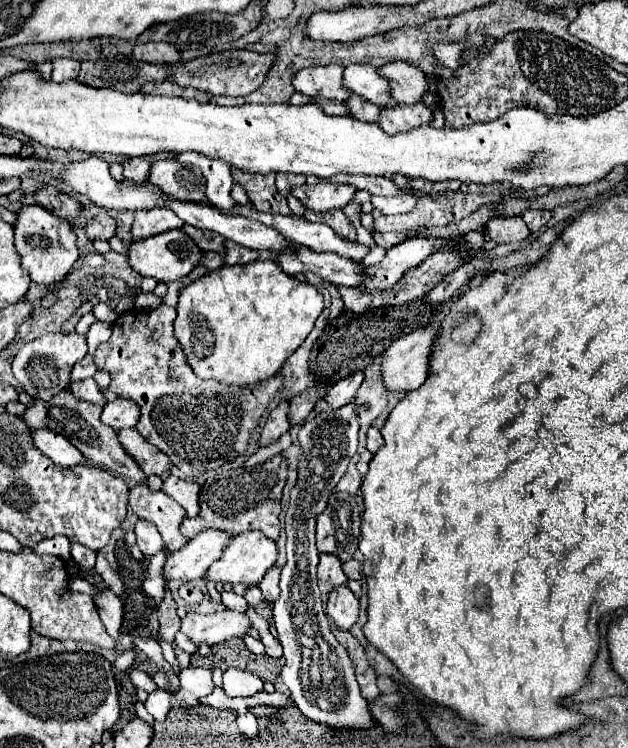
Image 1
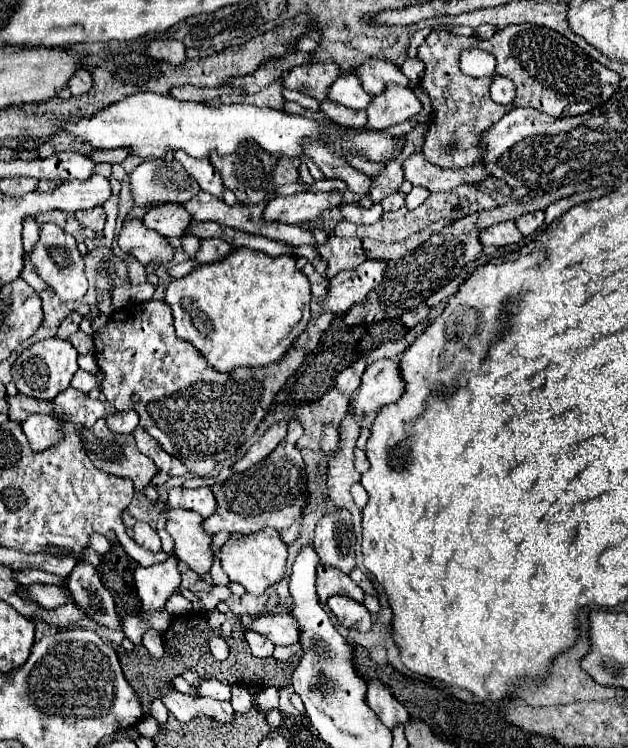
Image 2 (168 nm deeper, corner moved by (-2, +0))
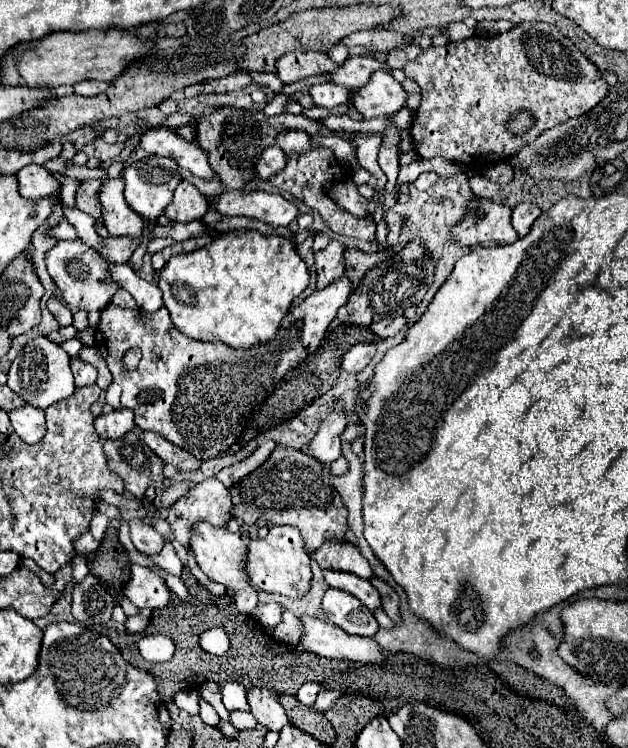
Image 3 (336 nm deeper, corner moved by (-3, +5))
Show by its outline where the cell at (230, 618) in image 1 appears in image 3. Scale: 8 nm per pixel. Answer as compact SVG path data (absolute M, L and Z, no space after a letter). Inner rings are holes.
M310 615L300 617L302 633L300 643L306 651L322 657L346 659L361 663L382 663L385 656L369 637L348 635L332 623L324 623Z

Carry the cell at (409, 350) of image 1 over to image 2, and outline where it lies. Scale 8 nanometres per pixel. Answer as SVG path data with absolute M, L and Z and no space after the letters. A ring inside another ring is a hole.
M383 358L367 366L361 376L361 386L351 398L351 412L365 416L393 404L403 394L403 380L399 378L399 364Z

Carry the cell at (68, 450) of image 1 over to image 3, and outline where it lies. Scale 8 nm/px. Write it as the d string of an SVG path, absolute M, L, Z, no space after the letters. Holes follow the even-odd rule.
M24 405L22 409L12 411L10 413L10 423L12 423L14 431L20 435L20 439L28 445L36 445L46 433L44 411L36 409L32 405Z

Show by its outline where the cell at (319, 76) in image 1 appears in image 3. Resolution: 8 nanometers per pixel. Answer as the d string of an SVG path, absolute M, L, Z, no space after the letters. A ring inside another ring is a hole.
M294 51L280 57L280 61L276 61L276 67L278 67L276 75L284 83L296 83L312 75L332 73L336 69L336 63L326 53L320 51L306 51L306 53Z

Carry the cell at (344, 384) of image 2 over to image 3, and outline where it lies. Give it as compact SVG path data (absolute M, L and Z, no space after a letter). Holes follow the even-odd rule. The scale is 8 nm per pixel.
M358 343L358 345L354 345L354 347L344 355L344 359L342 359L342 369L344 369L346 373L356 375L356 373L360 373L360 371L372 361L374 353L376 353L376 345L374 345L374 343Z

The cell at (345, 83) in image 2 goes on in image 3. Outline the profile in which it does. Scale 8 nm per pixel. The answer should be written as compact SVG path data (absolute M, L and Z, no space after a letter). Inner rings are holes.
M318 83L310 89L310 95L318 107L328 107L328 109L350 103L352 99L352 93L336 83Z

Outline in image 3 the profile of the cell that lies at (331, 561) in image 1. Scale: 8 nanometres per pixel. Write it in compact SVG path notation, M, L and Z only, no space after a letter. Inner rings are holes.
M324 569L322 573L324 573L324 581L330 587L352 593L372 611L376 607L380 607L380 593L368 581L364 581L362 577L356 577L356 575L350 575L350 573L336 573L336 571L328 571L328 569Z

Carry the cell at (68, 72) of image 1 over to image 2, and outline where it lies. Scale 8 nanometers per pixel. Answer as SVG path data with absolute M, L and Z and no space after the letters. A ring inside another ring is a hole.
M81 68L81 70L71 78L71 82L69 82L69 88L71 88L71 94L73 94L73 96L81 96L81 94L89 92L91 86L93 86L91 74L89 74L85 68Z

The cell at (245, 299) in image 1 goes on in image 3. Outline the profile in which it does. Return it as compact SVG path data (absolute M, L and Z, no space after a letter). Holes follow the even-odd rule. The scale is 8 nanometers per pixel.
M230 231L230 233L224 233L222 237L214 239L208 247L202 247L202 249L196 249L192 253L180 253L176 257L172 257L162 273L160 273L160 281L158 281L158 287L162 289L164 293L164 305L168 307L170 311L170 317L172 317L172 323L184 333L188 335L190 339L196 339L196 341L222 341L224 345L232 347L232 349L250 349L252 345L258 345L258 343L268 343L280 329L280 321L284 319L284 315L288 315L290 311L290 305L292 301L308 287L308 267L306 263L300 259L300 255L296 253L296 245L284 237L278 237L278 235L272 235L272 237L264 237L260 235L258 231Z

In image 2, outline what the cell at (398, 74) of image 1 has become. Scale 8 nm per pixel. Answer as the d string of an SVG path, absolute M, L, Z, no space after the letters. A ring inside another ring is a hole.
M385 60L363 62L357 70L357 76L359 76L359 82L361 82L361 86L367 94L381 94L383 86L387 82L393 82L393 84L399 84L399 86L409 84L409 80L401 74L401 70L395 64L385 62Z

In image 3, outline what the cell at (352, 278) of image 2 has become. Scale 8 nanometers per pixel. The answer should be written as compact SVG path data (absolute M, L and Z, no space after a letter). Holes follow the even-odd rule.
M342 275L340 279L332 281L332 285L314 291L296 309L292 309L284 317L280 333L268 345L256 345L252 349L230 349L224 343L194 341L172 325L168 309L164 307L160 307L154 313L148 313L140 307L122 309L108 305L102 311L96 329L96 349L102 353L114 377L114 381L106 389L106 403L112 405L114 409L126 409L126 407L132 409L136 415L136 425L140 429L162 435L170 443L188 449L188 453L192 453L200 461L216 459L218 455L230 451L230 447L238 443L240 443L238 447L244 447L244 457L248 457L262 441L266 441L266 429L262 429L254 421L254 413L274 393L278 381L290 369L300 365L312 351L316 351L338 309L350 301L350 293L354 293L352 281L348 281L348 277ZM130 347L140 347L142 351L140 367L136 371L126 371L122 365L122 355Z

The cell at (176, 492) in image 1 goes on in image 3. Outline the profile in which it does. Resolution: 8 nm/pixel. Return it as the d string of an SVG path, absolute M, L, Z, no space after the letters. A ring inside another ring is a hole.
M210 477L202 483L196 483L184 497L180 497L168 509L166 521L172 527L176 541L188 549L190 529L198 519L210 521L212 525L220 527L228 523L230 509L232 509L232 499L228 489L220 485L216 477Z

